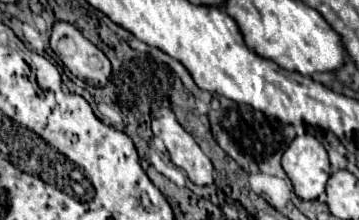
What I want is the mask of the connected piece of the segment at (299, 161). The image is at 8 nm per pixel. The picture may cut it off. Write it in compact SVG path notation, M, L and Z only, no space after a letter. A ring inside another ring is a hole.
M297 135L283 153L283 169L301 199L317 199L331 175L329 157L313 135Z

